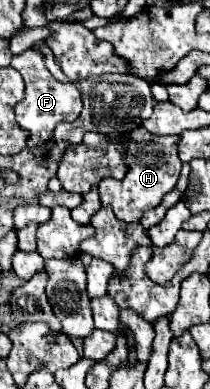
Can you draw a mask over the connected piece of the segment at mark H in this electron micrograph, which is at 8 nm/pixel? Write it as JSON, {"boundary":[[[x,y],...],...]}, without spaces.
{"boundary":[[[142,125],[138,129],[132,129],[132,133],[126,133],[126,177],[124,179],[102,179],[98,189],[100,189],[100,201],[102,205],[110,205],[114,215],[120,221],[126,223],[138,223],[140,217],[148,211],[154,209],[158,203],[162,203],[162,197],[170,193],[180,177],[180,167],[182,161],[178,161],[178,137],[160,137],[154,135]]]}

